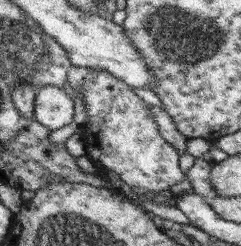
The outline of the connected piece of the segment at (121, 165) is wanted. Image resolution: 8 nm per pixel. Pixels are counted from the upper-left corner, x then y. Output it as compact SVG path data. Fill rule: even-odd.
M72 65L71 70L68 74L67 87L70 89L70 92L71 89L80 88L84 93L84 98L86 99L86 104L88 105L88 114L90 115L90 120L86 123L86 125L84 125L82 138L85 143L86 155L91 160L93 160L94 165L97 168L97 172L106 173L106 171L114 171L122 181L133 188L134 191L137 191L137 193L162 193L161 191L168 191L169 187L173 187L173 185L179 185L179 183L183 183L183 179L186 178L186 173L183 173L183 171L181 171L181 167L179 167L179 159L181 159L180 151L175 148L171 142L167 141L165 137L163 137L159 124L152 116L150 105L143 101L143 99L139 97L137 93L134 93L127 82L124 82L118 77L115 77L115 75L111 74L111 72L107 70L85 68Z

